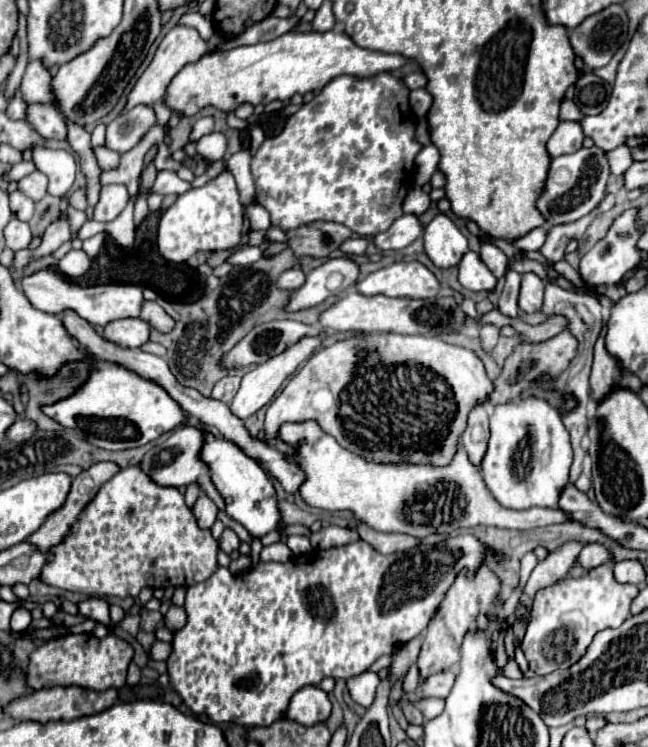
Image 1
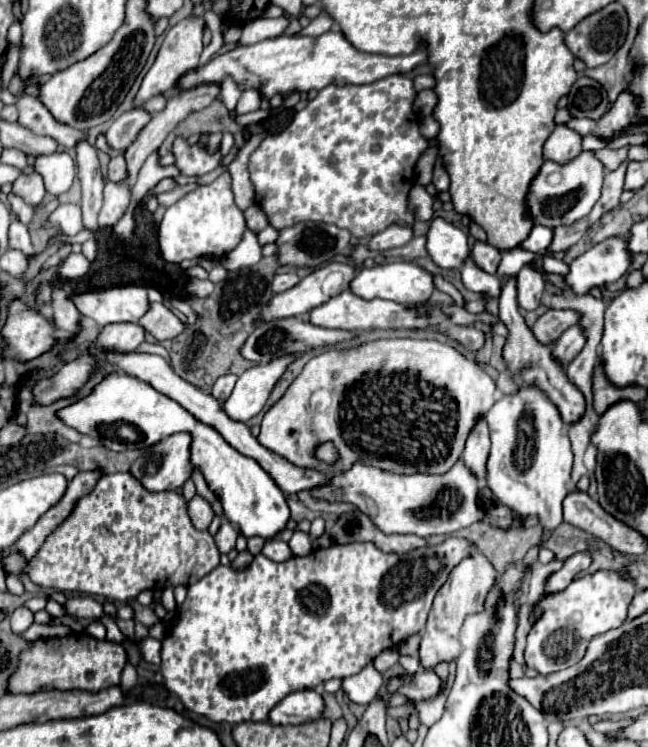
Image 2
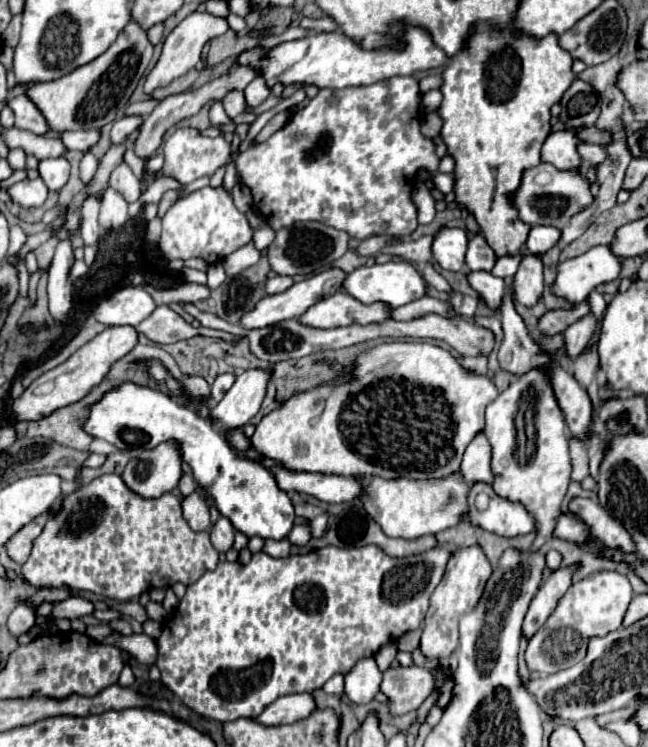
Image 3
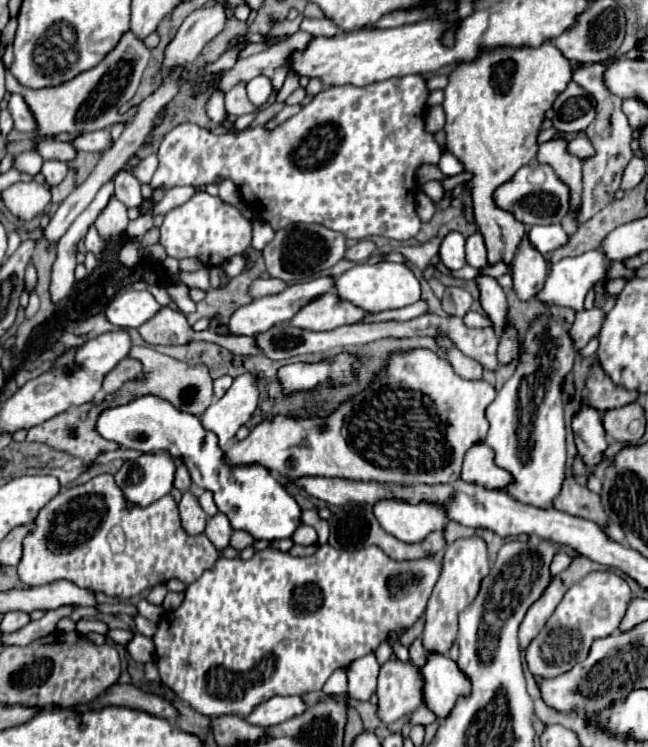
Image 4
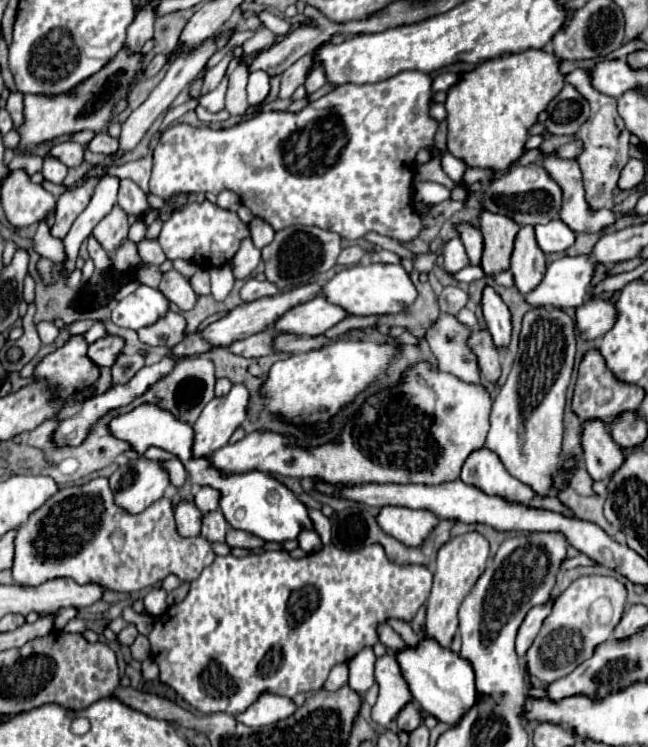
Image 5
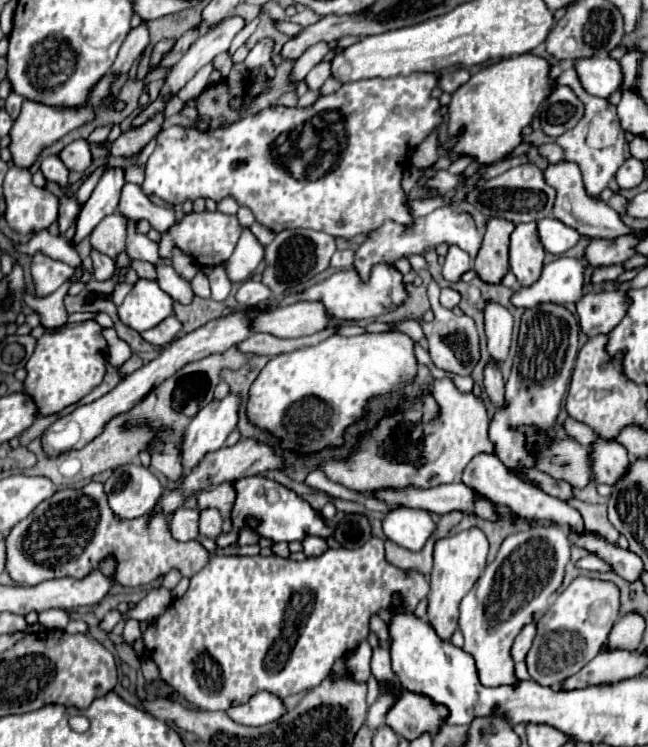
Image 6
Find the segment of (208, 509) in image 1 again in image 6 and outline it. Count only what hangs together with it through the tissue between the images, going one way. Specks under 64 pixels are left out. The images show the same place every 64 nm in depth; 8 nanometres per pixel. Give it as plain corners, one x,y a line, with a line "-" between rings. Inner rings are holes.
180,506
170,518
172,536
180,542
188,542
188,540
198,538
198,518
200,518
198,510

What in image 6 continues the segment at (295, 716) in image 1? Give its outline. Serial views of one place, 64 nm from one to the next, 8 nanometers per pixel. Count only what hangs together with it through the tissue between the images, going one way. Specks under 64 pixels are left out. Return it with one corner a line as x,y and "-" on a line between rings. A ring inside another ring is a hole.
258,692
250,698
250,702
230,708
228,716
244,726
264,726
284,716
284,712
288,710
278,696
272,696
270,692

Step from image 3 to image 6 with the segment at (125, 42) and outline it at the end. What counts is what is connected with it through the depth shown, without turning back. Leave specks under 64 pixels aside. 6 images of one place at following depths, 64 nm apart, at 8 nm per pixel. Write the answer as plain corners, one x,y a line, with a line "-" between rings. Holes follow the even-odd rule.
112,72
104,74
94,86
92,86
92,92
88,94
88,100
84,104
80,104
80,108
48,108
48,104
36,104
34,100
24,100
22,104
22,112
18,116
18,120
14,122
12,130
10,130
10,136
12,136
12,144
10,144
10,152
12,152
12,158
14,158
14,164
16,166
22,166
22,168
30,168
40,150
44,150
46,146
54,144
56,140
60,140
62,136
66,136
68,132
84,126
84,124
90,124
98,110
110,102
110,92
112,92
112,80
116,80
116,76

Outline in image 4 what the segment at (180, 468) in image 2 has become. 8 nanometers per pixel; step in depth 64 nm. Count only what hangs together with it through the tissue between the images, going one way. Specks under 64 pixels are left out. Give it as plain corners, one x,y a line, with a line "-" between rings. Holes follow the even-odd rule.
158,452
140,454
136,460
124,462
114,478
130,502
148,506
172,490
174,474
174,456
168,452

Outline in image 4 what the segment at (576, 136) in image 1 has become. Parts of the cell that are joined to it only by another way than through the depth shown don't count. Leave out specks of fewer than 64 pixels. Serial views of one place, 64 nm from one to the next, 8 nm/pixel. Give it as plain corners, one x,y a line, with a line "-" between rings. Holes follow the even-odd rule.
552,138
544,144
540,144
536,160
540,164
550,164
554,168
554,172
570,186
570,190
572,190
572,198
570,198
572,212
570,212
570,216
574,216
574,210
580,206
582,160
568,152
568,140
564,140
564,138

